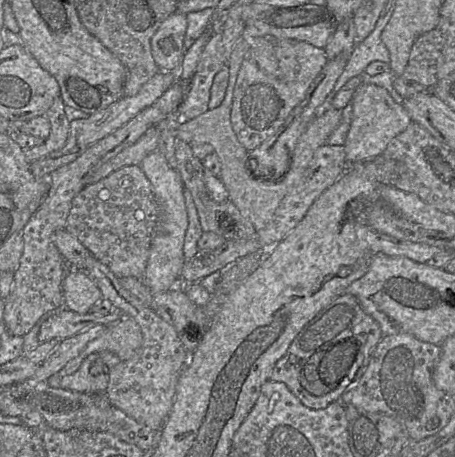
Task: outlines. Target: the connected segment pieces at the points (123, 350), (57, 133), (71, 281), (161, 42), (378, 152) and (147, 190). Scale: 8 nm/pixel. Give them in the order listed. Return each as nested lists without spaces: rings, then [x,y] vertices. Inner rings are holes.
[[[132,318],[107,326],[106,330],[73,359],[68,361],[58,373],[61,376],[68,376],[75,373],[90,354],[101,351],[115,353],[121,361],[127,360],[140,348],[143,336],[140,325]]]
[[[57,98],[48,109],[45,117],[51,124],[51,132],[41,145],[31,149],[23,149],[29,163],[38,161],[60,150],[66,144],[71,122],[65,113],[65,108],[67,107],[61,98]]]
[[[67,271],[62,281],[63,307],[81,314],[87,314],[90,308],[103,299],[101,290],[84,271]]]
[[[175,12],[167,17],[151,38],[153,58],[162,71],[178,71],[184,53],[186,15]]]
[[[361,84],[351,104],[351,123],[344,144],[347,167],[381,156],[390,142],[412,123],[403,105],[395,101],[387,89],[375,84]]]
[[[131,165],[113,172],[106,178],[103,178],[102,180],[96,183],[86,185],[73,199],[70,213],[67,218],[67,223],[64,229],[69,233],[71,233],[72,235],[74,235],[97,260],[105,264],[118,278],[121,277],[143,278],[145,274],[147,261],[149,259],[152,242],[155,233],[157,231],[159,222],[160,222],[160,209],[158,201],[154,194],[152,184],[139,165]]]

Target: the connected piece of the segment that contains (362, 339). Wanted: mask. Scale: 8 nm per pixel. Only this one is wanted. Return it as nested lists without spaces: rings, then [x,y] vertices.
[[[343,292],[299,332],[286,353],[276,362],[269,380],[283,382],[304,406],[324,409],[338,402],[345,388],[362,375],[372,351],[383,337],[379,324],[363,310],[358,299]]]

